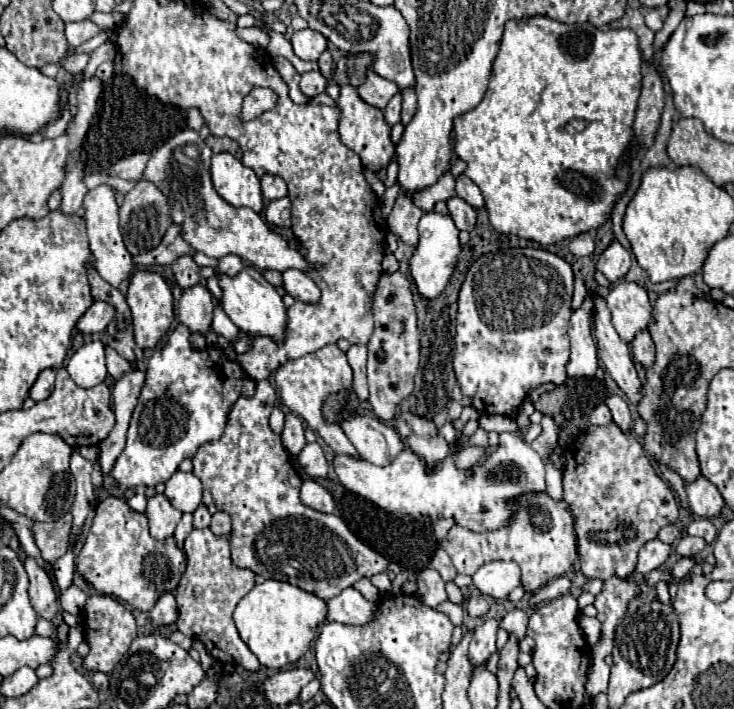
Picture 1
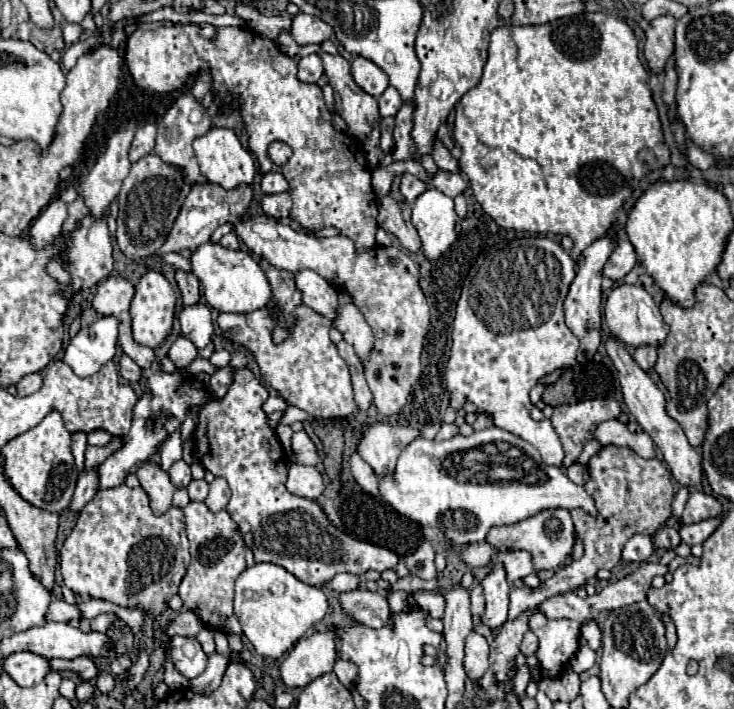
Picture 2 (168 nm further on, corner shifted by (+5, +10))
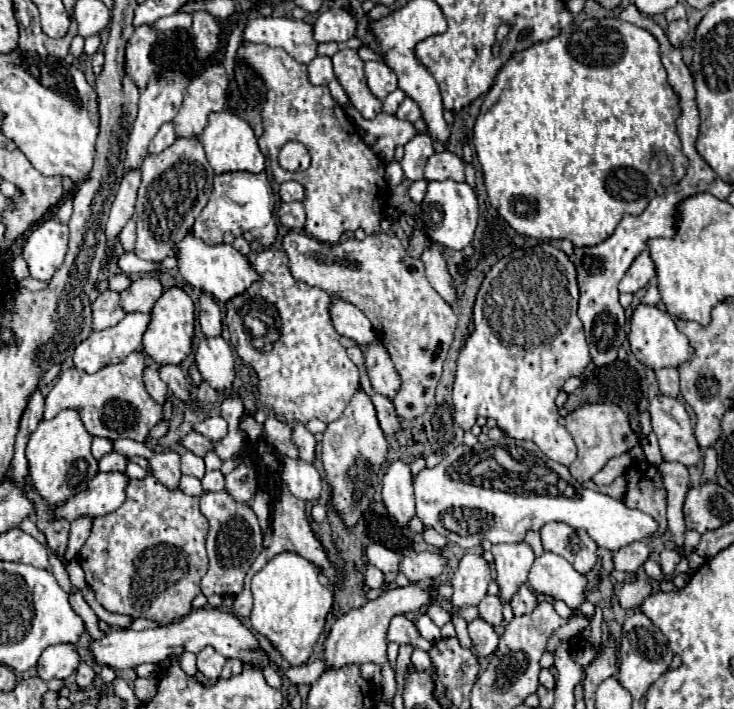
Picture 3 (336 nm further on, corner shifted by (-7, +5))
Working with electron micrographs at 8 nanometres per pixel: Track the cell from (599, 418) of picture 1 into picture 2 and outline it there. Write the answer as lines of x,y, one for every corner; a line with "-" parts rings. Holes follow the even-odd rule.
590,399
578,405
560,405
554,407
550,417
552,427
560,435
560,441
566,451
564,469
576,461
580,455
582,443
592,439
592,427
600,421
616,419
620,415
620,405
616,399

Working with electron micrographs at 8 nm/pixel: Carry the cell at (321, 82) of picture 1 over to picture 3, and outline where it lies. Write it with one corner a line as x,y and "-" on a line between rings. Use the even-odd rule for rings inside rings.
316,56
308,64
308,78
316,86
326,86
328,82
332,82
336,78
332,70
332,60
328,56

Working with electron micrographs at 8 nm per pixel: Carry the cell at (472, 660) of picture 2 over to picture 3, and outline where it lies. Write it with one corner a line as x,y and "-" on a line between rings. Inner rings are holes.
476,618
472,622
468,622
468,634
474,642
474,652
478,656
488,656
492,652
496,652
496,646
498,646
498,634
494,632
494,628
484,622
482,618

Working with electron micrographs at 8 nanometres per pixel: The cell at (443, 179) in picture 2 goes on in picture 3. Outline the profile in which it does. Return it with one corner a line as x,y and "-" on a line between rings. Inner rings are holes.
450,150
444,152
434,152
428,162
426,162
426,180
456,180
462,182
464,180
464,162
452,154

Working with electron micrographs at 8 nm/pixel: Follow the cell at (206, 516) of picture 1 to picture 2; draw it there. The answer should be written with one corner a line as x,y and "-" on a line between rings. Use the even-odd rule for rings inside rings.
204,479
200,481
192,481
188,485
188,495
190,495
190,501
204,501
208,497
208,483

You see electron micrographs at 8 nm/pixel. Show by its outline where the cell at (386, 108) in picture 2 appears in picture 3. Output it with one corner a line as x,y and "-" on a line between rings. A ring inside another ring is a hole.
404,98
396,116
402,120
408,120
408,122
416,122
422,118
422,110
420,110
420,106
416,106
416,102
412,98

